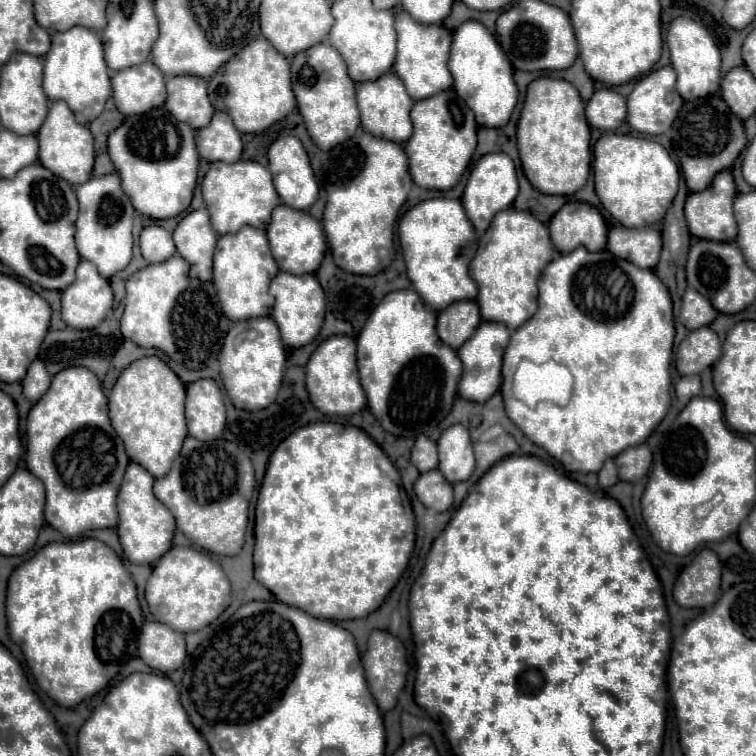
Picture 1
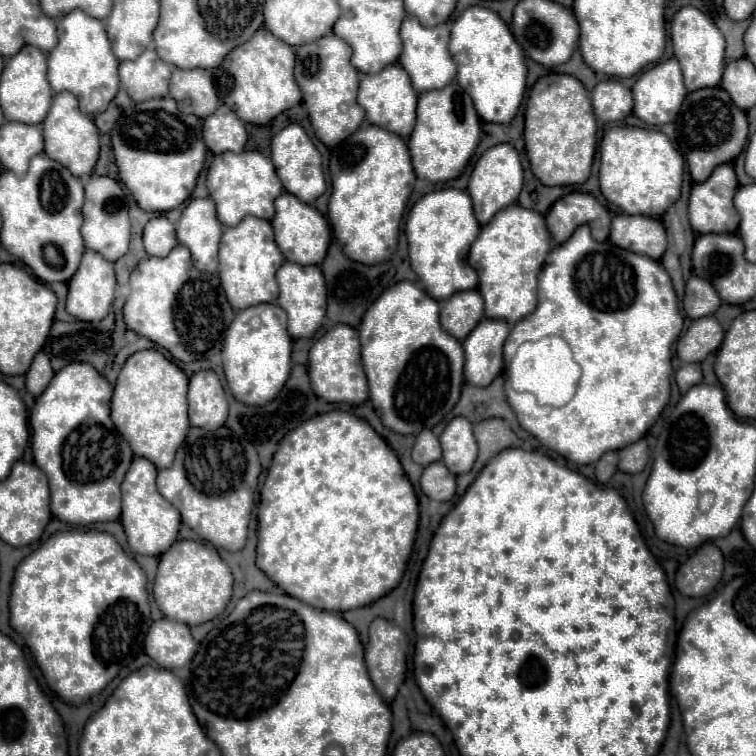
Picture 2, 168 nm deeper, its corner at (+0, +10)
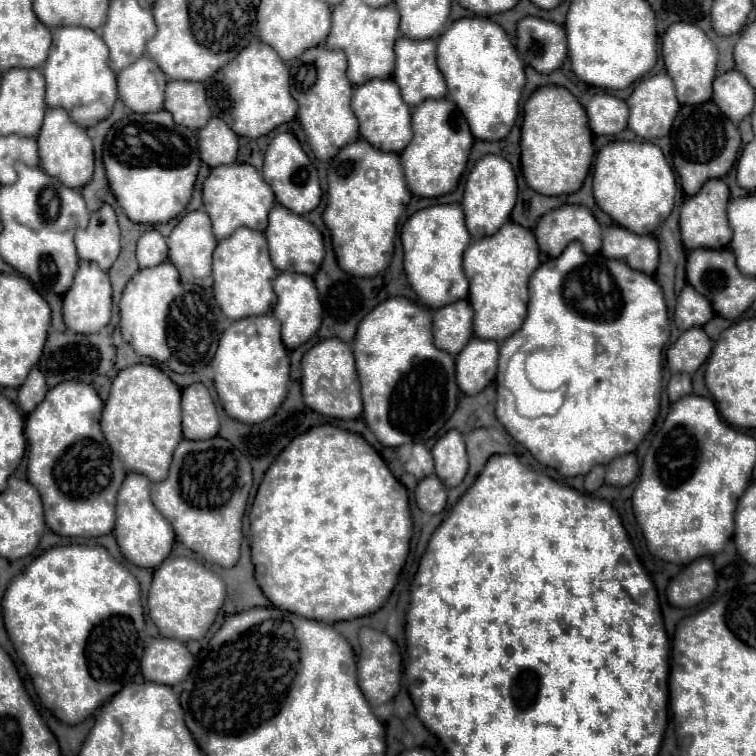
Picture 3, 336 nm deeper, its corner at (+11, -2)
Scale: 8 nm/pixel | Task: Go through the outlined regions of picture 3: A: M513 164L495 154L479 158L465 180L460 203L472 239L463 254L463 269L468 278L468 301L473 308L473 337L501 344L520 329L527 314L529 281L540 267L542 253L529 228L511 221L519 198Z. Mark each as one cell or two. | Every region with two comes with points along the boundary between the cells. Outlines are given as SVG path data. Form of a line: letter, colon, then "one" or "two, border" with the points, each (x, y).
A: two, border (510, 221), (506, 221), (492, 235), (472, 240)

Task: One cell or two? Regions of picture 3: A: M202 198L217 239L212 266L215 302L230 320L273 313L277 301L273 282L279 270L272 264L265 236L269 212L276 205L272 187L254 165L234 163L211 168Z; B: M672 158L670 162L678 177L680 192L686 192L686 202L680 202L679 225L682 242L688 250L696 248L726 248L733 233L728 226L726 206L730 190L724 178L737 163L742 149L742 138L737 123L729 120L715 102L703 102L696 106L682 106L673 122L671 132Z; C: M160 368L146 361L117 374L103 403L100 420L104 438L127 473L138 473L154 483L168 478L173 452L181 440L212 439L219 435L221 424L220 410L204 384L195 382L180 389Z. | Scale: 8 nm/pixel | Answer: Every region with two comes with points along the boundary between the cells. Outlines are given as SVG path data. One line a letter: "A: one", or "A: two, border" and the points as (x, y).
A: two, border (264, 233), (258, 229), (240, 226), (228, 237), (217, 241)
B: two, border (709, 180), (695, 194), (686, 196)
C: two, border (182, 389), (180, 393), (180, 426), (183, 438)

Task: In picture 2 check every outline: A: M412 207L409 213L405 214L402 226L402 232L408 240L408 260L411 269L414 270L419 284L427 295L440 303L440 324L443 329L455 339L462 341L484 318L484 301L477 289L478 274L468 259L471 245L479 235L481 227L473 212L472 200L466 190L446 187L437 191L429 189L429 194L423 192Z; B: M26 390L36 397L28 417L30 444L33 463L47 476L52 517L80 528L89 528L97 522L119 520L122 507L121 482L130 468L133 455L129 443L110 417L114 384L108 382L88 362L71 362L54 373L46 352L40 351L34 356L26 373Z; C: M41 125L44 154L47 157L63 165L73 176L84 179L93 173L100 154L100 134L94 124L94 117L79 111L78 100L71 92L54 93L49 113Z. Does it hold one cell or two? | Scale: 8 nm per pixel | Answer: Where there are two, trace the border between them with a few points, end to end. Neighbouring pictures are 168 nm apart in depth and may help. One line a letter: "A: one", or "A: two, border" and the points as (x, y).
A: two, border (476, 288), (456, 291), (439, 302)
B: two, border (54, 373), (49, 383), (36, 397)
C: one

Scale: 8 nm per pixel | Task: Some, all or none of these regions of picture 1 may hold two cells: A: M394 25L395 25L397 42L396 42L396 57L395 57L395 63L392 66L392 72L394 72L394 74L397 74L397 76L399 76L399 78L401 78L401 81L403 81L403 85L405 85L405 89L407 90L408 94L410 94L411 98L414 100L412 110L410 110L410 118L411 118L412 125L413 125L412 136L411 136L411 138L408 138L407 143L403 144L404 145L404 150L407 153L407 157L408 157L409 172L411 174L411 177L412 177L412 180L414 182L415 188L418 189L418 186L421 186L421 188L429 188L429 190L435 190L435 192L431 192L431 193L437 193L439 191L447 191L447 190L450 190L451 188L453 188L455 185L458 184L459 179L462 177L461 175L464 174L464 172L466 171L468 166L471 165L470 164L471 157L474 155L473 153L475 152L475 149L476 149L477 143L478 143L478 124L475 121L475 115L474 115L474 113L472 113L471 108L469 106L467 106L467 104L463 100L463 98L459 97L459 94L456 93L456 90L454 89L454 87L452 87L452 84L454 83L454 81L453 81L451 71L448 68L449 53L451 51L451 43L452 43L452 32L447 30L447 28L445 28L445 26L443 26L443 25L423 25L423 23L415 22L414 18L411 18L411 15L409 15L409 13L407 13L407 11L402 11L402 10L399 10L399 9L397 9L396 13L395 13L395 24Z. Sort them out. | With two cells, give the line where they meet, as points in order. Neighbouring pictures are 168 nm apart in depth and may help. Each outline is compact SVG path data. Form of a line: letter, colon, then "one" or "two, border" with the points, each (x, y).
A: two, border (451, 87), (438, 91), (429, 97), (414, 101)

